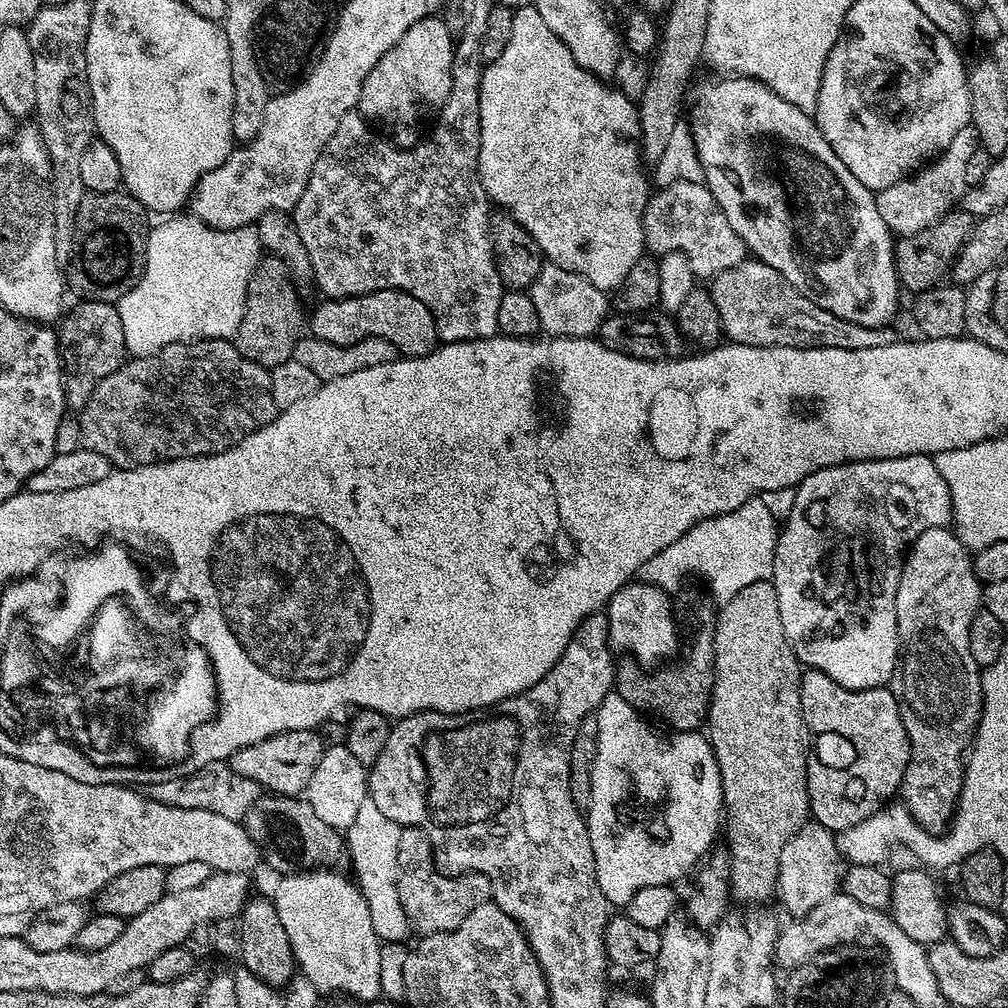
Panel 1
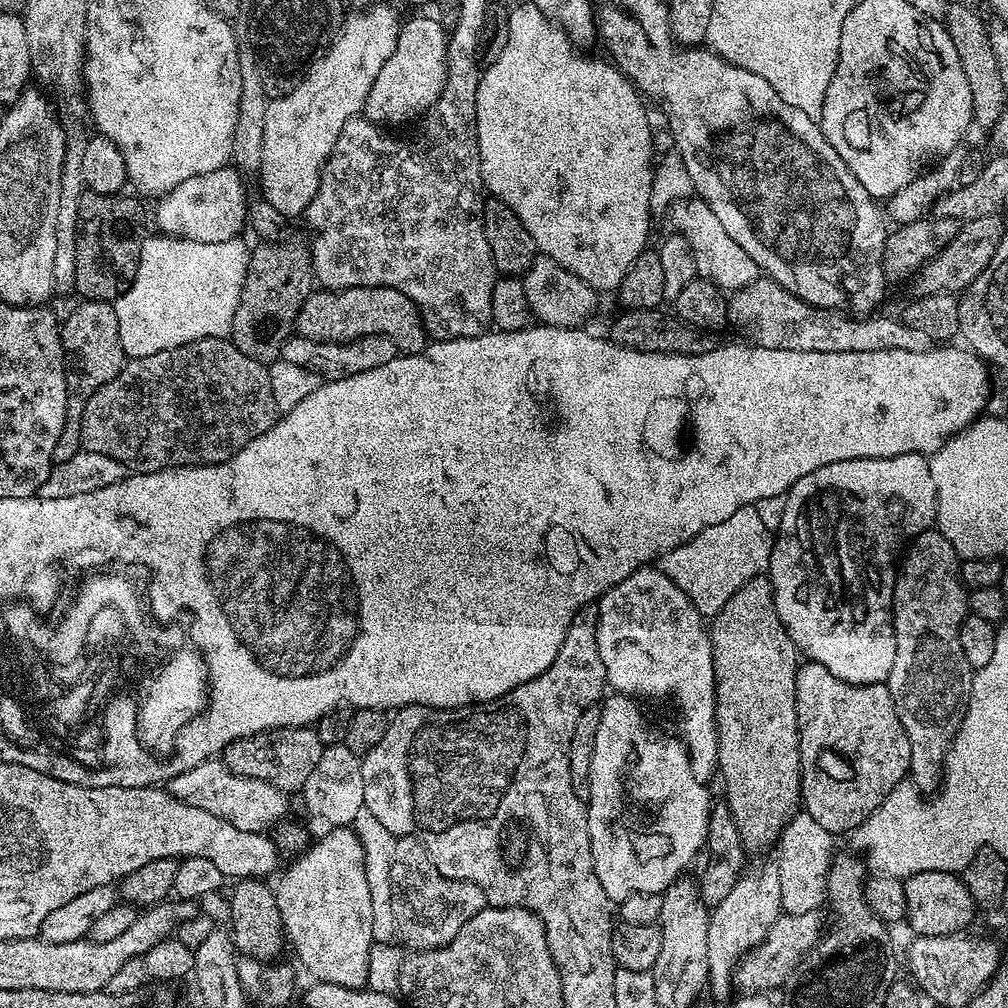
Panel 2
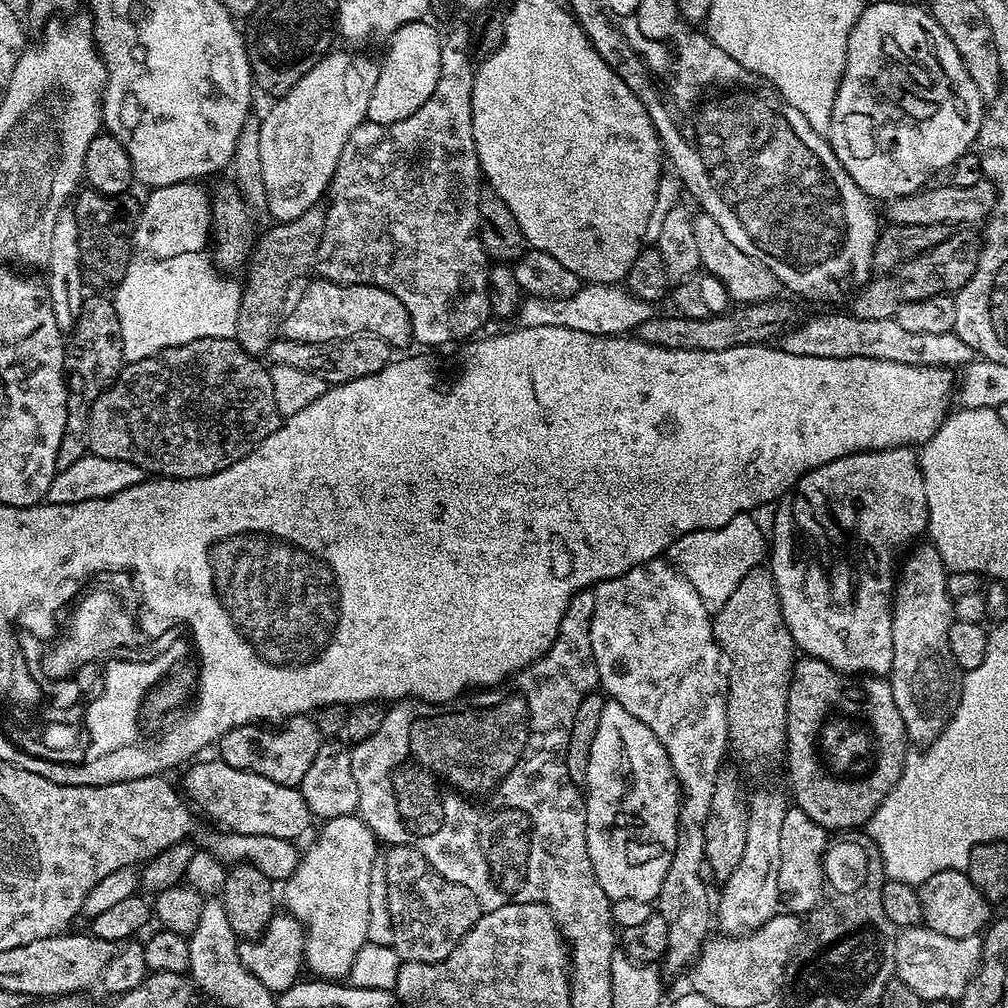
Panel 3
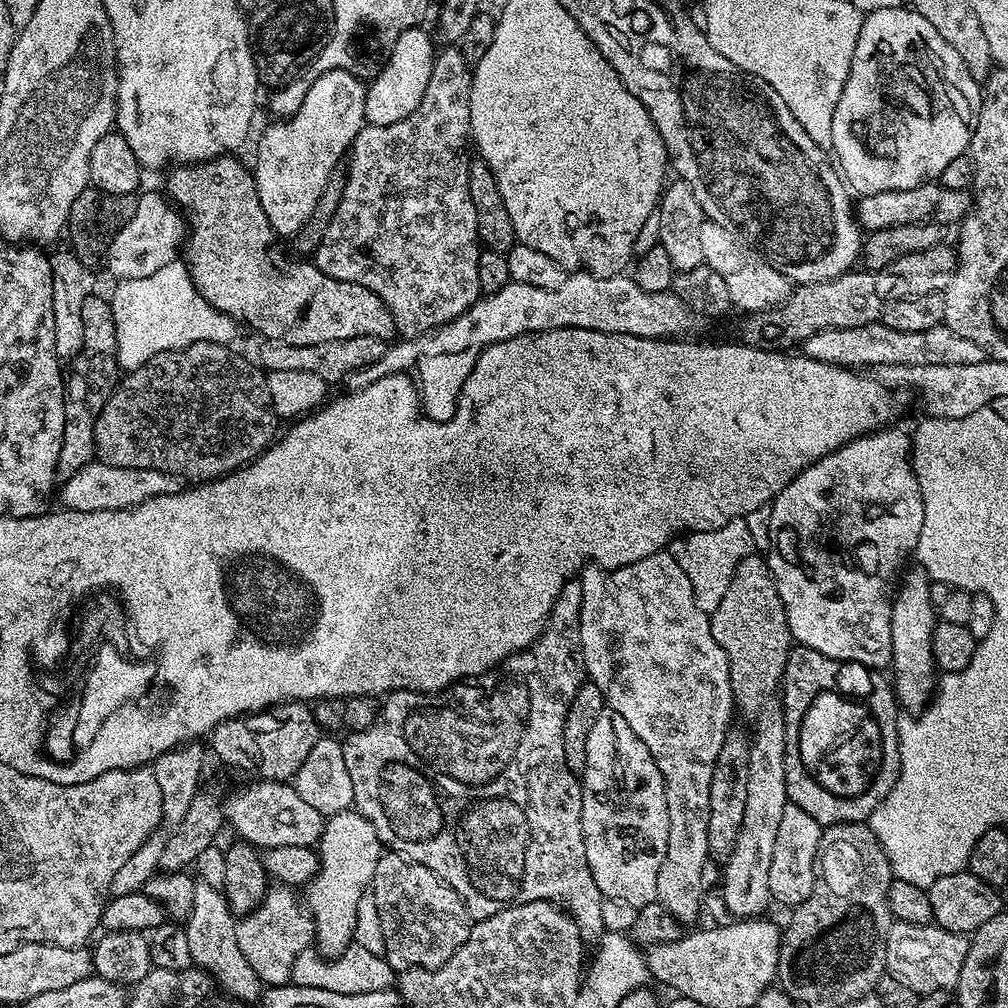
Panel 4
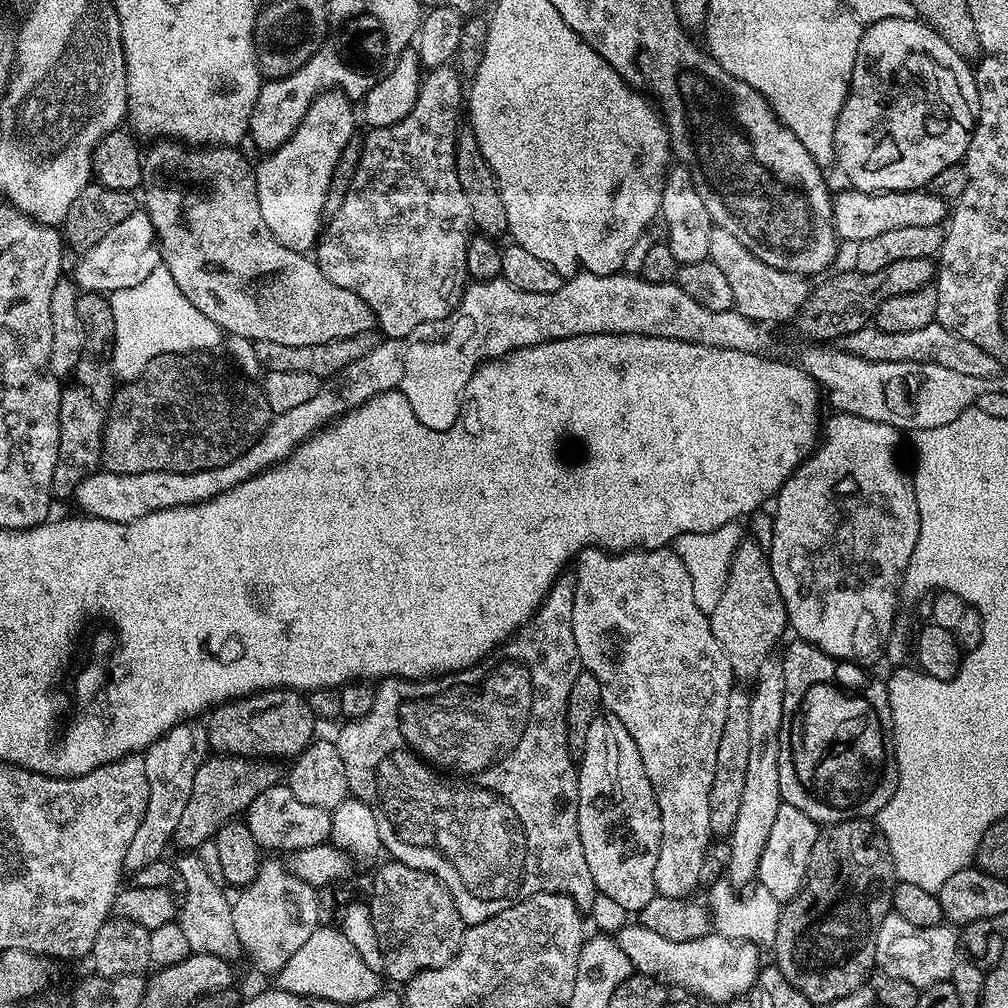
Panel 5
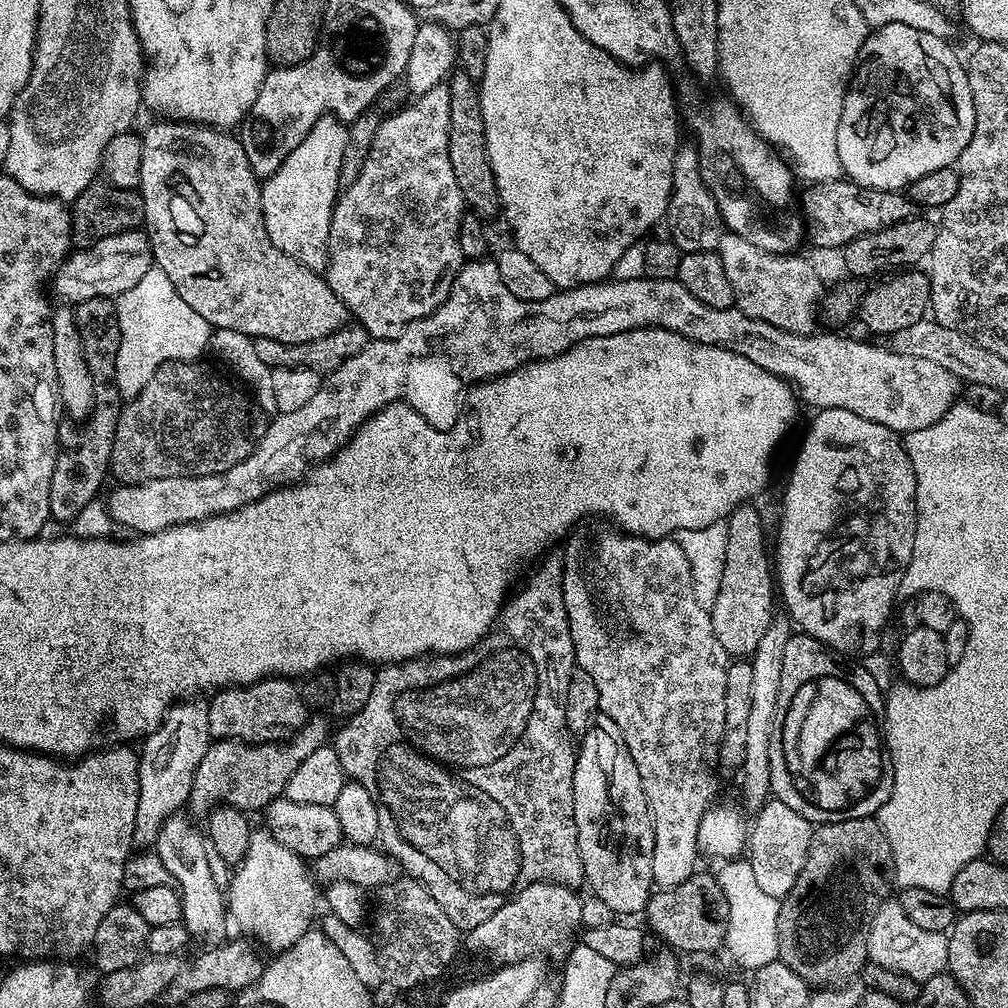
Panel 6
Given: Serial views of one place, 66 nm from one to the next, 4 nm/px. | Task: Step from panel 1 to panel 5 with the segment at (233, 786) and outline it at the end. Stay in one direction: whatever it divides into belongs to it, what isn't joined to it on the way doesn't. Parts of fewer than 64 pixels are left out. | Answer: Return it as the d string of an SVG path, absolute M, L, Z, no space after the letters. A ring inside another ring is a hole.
M281 782L262 790L254 802L250 802L246 811L246 823L250 834L259 842L261 849L272 854L287 854L294 850L306 850L306 846L318 846L329 843L332 834L332 814L327 808L309 806L307 802L298 802L288 788Z

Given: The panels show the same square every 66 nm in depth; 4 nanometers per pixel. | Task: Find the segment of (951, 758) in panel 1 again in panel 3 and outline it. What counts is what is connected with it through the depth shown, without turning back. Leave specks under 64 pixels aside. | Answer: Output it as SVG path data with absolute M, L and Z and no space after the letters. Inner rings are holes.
M928 542L915 548L907 553L908 561L906 556L894 584L894 658L890 683L907 739L916 743L913 745L927 746L947 726L958 699L958 669L948 641L948 631L954 619L954 601L948 593L949 571L944 567L938 550Z

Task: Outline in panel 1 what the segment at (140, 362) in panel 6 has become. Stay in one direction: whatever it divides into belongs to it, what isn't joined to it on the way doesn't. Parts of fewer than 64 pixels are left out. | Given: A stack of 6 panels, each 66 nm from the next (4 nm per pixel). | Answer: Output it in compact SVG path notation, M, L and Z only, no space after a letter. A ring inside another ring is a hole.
M184 215L161 219L164 221L157 228L156 225L149 227L142 278L138 286L134 286L134 290L127 292L118 302L129 357L149 356L166 346L189 340L232 338L242 322L248 283L262 259L255 227L222 230L203 224L195 215Z

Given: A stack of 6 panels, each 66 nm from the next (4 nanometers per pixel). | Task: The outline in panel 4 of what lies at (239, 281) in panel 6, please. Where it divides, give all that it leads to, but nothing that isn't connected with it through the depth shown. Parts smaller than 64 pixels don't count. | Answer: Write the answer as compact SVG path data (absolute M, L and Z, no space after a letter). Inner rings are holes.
M232 154L226 156L218 156L215 160L201 160L199 162L192 162L189 163L187 166L173 167L171 171L169 171L172 173L170 173L168 176L168 192L166 191L166 196L167 199L171 201L171 203L175 205L175 207L179 209L181 213L183 213L183 215L186 217L187 223L190 225L190 231L187 233L186 236L186 252L188 248L188 257L186 257L186 263L188 266L188 273L192 275L192 280L196 284L197 290L199 290L199 292L203 294L203 296L206 298L206 302L210 306L214 306L215 308L217 308L218 311L224 312L228 316L231 316L232 319L237 322L243 322L243 320L245 320L245 322L248 323L250 327L254 328L256 331L264 335L265 339L268 339L269 341L275 343L282 343L290 346L314 346L318 342L334 342L335 340L341 340L342 338L358 338L359 336L373 336L374 338L382 338L385 342L391 341L393 337L397 335L396 323L394 322L394 318L390 314L390 310L386 306L386 302L382 302L382 298L378 298L378 294L374 294L374 290L366 290L366 286L358 286L358 282L342 282L338 278L330 278L323 270L316 267L315 263L308 262L308 264L303 264L303 262L300 260L287 260L287 258L284 257L278 249L272 248L272 224L270 221L268 221L269 209L266 207L266 204L266 209L264 209L264 204L262 201L260 201L260 192L258 189L256 189L256 180L254 177L252 177L251 170L248 169L242 161L235 160L236 158L237 157Z

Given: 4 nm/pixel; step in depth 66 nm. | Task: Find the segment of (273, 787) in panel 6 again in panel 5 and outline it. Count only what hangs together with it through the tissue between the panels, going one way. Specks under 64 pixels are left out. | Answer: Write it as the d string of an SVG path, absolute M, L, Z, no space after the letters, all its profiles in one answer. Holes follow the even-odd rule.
M209 755L198 766L198 774L194 774L194 786L190 786L190 798L182 809L182 815L178 817L175 847L180 847L180 850L200 849L202 842L215 837L221 825L245 813L250 802L254 802L262 790L281 783L280 768L279 763L263 758Z

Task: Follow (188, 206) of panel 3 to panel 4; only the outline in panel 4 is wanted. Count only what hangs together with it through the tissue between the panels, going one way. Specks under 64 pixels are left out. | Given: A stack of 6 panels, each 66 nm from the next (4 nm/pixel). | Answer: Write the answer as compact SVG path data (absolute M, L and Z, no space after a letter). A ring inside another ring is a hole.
M156 192L139 193L134 210L134 218L118 230L118 234L108 244L106 265L120 280L146 278L154 270L173 263L176 251L181 251L186 240L186 220L183 215L163 195Z

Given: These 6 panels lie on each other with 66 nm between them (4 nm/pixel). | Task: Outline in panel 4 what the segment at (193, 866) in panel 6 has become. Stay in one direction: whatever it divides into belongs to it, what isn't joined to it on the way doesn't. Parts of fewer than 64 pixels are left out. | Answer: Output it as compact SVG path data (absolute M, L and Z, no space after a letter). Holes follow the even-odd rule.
M197 883L193 908L183 925L186 930L186 939L190 941L192 963L195 967L204 969L212 977L215 987L223 995L237 1002L243 1002L243 1000L256 1002L262 995L262 985L258 974L254 974L254 966L246 962L241 948L238 947L236 922L237 917L232 915L223 891L214 886Z

